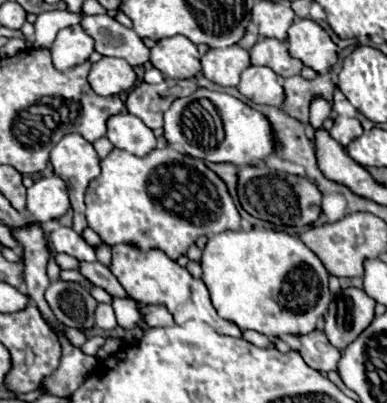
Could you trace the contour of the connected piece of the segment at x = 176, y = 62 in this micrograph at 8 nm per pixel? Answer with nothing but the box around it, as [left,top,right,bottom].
[150,37,200,79]

